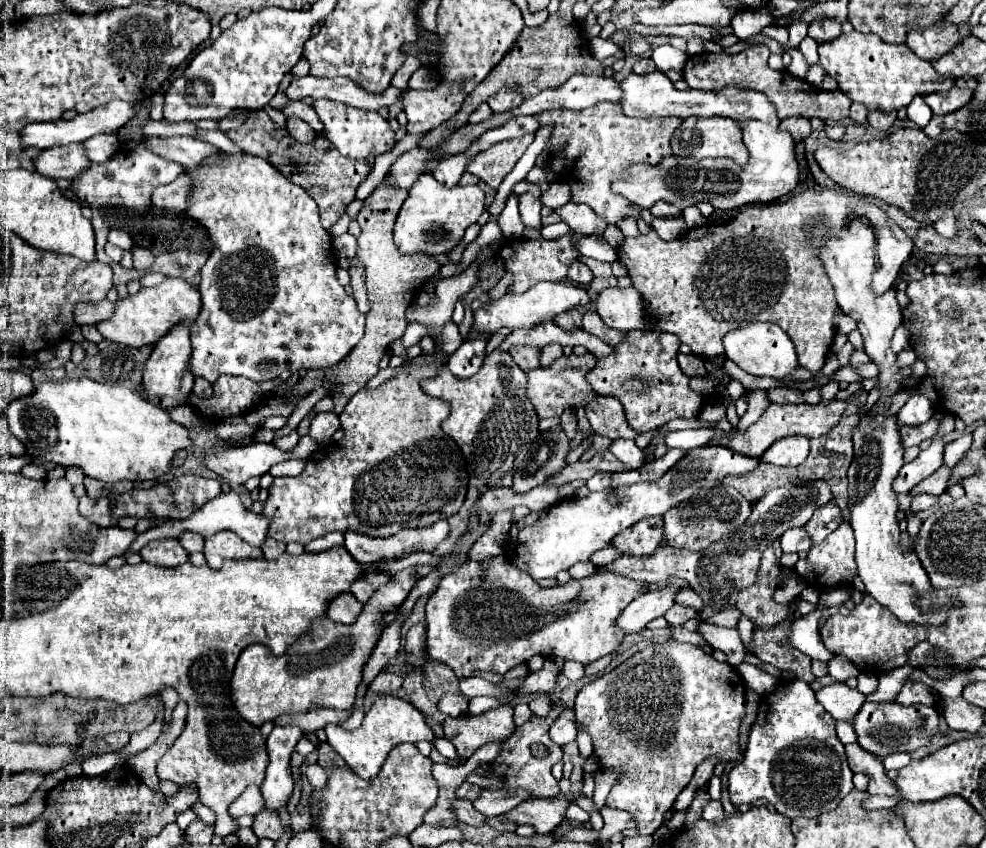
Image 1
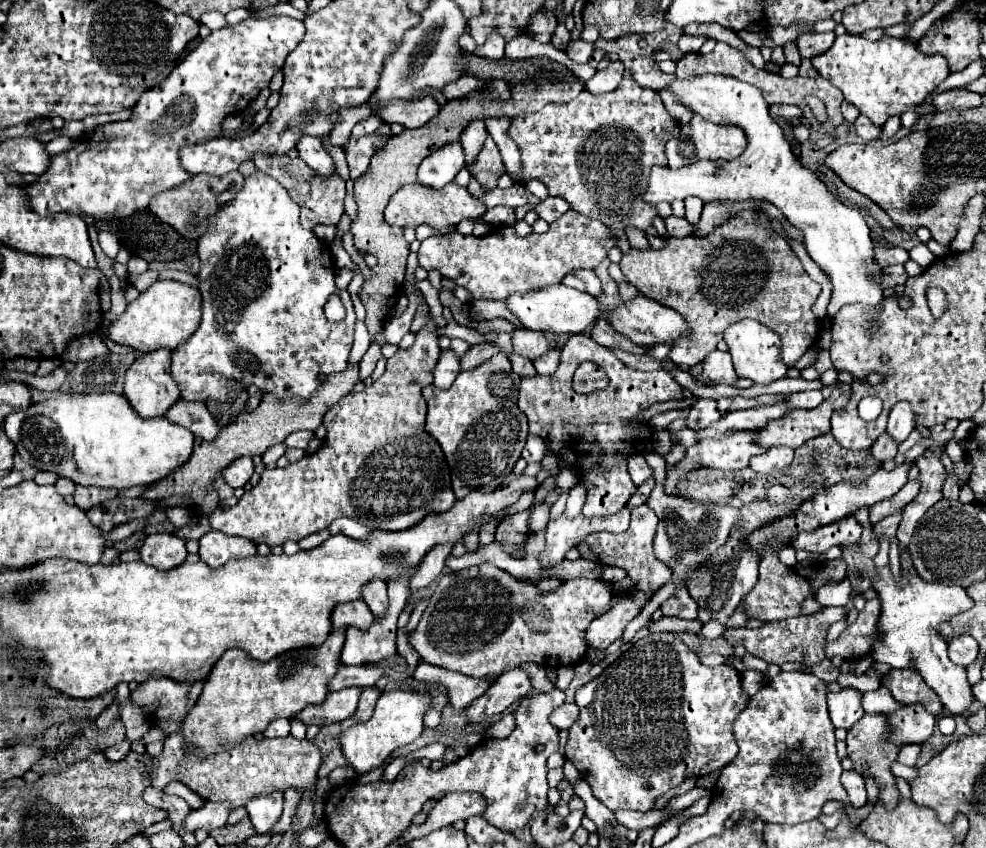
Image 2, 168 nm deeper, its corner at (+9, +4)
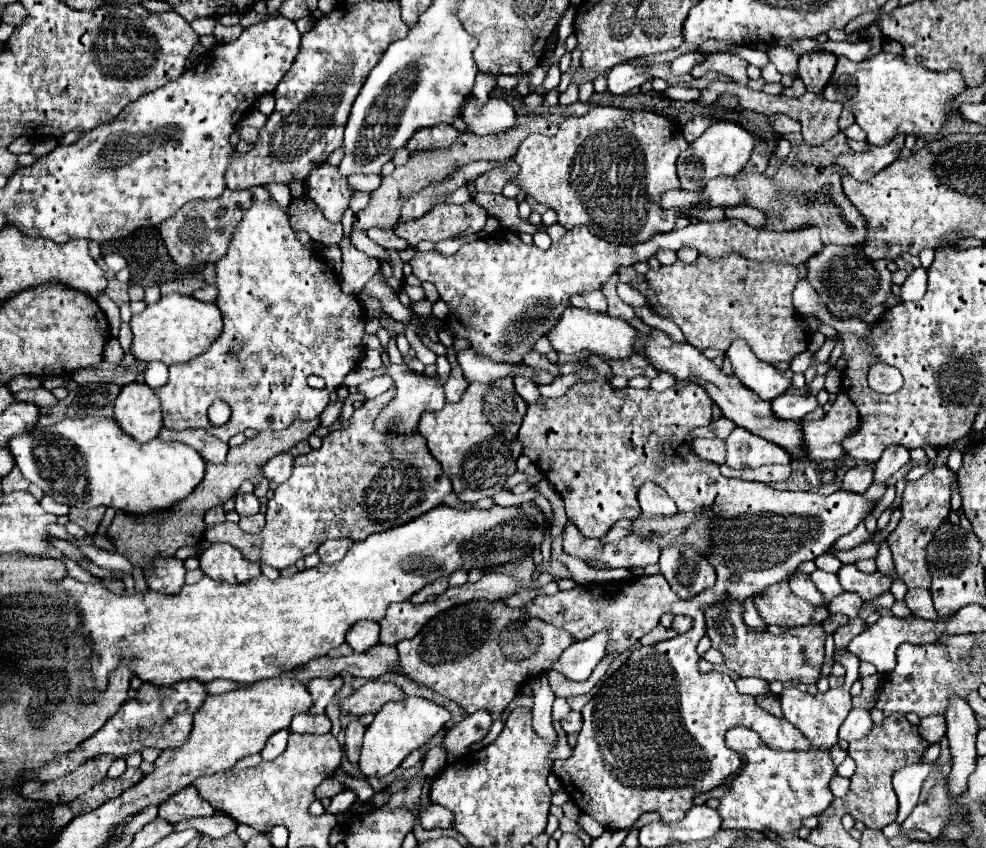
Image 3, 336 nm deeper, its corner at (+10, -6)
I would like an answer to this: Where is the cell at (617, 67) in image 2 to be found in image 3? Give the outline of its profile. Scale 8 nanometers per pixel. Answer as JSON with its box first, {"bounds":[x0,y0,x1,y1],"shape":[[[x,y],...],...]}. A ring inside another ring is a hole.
{"bounds":[607,64,651,94],"shape":[[[617,64],[607,74],[609,92],[611,94],[625,94],[625,92],[629,92],[635,86],[641,86],[647,78],[651,78],[651,76],[645,72],[645,66],[639,66],[639,64]]]}

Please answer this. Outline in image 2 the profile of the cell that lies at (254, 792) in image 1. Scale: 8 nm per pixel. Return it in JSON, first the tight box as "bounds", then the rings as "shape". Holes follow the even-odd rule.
{"bounds":[182,802,230,832],"shape":[[[206,802],[202,808],[192,810],[182,826],[188,832],[194,832],[198,828],[204,828],[206,832],[212,832],[220,826],[226,826],[226,818],[230,814],[230,806],[226,802]]]}

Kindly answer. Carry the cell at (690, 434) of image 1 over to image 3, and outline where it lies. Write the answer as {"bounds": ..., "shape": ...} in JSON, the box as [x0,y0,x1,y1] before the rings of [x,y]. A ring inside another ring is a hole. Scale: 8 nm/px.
{"bounds":[771,394,817,420],"shape":[[[781,394],[771,402],[773,416],[777,420],[803,420],[807,412],[811,412],[817,406],[815,396],[793,396],[793,394]]]}

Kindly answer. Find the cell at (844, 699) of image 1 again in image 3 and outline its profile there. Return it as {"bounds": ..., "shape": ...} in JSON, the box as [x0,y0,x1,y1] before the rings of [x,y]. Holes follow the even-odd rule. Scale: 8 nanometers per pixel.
{"bounds":[839,708,873,742],"shape":[[[851,708],[851,712],[847,714],[847,718],[843,720],[843,724],[839,728],[839,740],[845,740],[845,742],[859,740],[871,730],[871,726],[873,726],[873,722],[869,718],[869,710]]]}

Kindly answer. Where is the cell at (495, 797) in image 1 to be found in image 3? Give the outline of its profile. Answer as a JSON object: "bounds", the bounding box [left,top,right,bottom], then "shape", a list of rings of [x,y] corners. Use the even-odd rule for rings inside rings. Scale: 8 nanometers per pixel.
{"bounds":[419,804,455,830],"shape":[[[419,804],[419,816],[421,816],[421,824],[425,830],[453,828],[453,820],[455,820],[453,812],[449,812],[443,806],[435,806],[435,804],[429,804],[429,806]]]}

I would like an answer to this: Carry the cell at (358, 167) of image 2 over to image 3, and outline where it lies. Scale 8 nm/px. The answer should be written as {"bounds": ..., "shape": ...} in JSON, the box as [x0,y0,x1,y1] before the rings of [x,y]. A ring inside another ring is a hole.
{"bounds":[347,174,381,194],"shape":[[[351,174],[351,176],[347,178],[347,182],[349,182],[349,186],[355,188],[355,190],[371,194],[375,188],[379,188],[381,176],[377,176],[377,174]]]}

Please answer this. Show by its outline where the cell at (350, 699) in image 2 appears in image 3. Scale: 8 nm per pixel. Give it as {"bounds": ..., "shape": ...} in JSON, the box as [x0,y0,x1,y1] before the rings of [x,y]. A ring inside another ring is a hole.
{"bounds":[341,682,403,716],"shape":[[[367,682],[359,690],[355,690],[351,696],[347,696],[341,702],[341,710],[345,714],[363,716],[369,712],[379,712],[385,702],[389,700],[403,700],[403,692],[395,684],[383,684],[383,682]]]}

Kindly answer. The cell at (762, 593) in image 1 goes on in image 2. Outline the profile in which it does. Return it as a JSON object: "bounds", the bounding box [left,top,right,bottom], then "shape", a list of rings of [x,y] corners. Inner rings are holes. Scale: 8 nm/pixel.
{"bounds":[744,556,814,622],"shape":[[[768,556],[768,558],[760,560],[758,582],[752,588],[752,592],[746,594],[744,604],[746,604],[752,618],[772,622],[772,620],[782,620],[782,618],[790,618],[790,616],[800,616],[802,614],[802,602],[806,598],[814,598],[810,582],[804,576],[796,574],[796,570],[784,566],[778,558]]]}

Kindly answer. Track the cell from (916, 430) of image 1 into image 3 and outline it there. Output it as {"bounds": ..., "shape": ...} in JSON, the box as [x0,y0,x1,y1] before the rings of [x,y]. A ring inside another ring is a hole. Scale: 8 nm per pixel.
{"bounds":[843,462,875,492],"shape":[[[875,462],[867,464],[867,466],[857,466],[845,474],[843,488],[851,490],[851,492],[865,492],[873,482],[873,474],[875,474]]]}

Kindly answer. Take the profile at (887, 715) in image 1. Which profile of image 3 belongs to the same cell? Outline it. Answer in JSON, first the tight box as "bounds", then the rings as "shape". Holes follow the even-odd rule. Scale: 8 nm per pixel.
{"bounds":[919,716,945,744],"shape":[[[927,716],[927,718],[921,718],[919,722],[919,736],[927,742],[927,744],[937,744],[943,734],[945,734],[945,720],[943,716]]]}

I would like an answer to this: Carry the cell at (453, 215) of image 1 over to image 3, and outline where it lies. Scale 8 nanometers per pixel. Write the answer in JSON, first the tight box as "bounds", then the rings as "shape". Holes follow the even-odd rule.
{"bounds":[393,200,487,246],"shape":[[[473,200],[461,206],[443,202],[421,218],[397,222],[393,232],[399,238],[405,238],[411,246],[415,246],[421,240],[439,242],[453,236],[475,234],[483,230],[485,222],[487,222],[487,212]]]}

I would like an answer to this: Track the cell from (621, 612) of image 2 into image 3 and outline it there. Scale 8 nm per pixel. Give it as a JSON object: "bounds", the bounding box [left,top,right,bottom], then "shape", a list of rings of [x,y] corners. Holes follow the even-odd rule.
{"bounds":[555,632,609,682],"shape":[[[597,632],[587,640],[571,644],[563,656],[555,662],[555,670],[563,676],[583,682],[591,676],[595,666],[603,660],[609,646],[609,632]]]}

